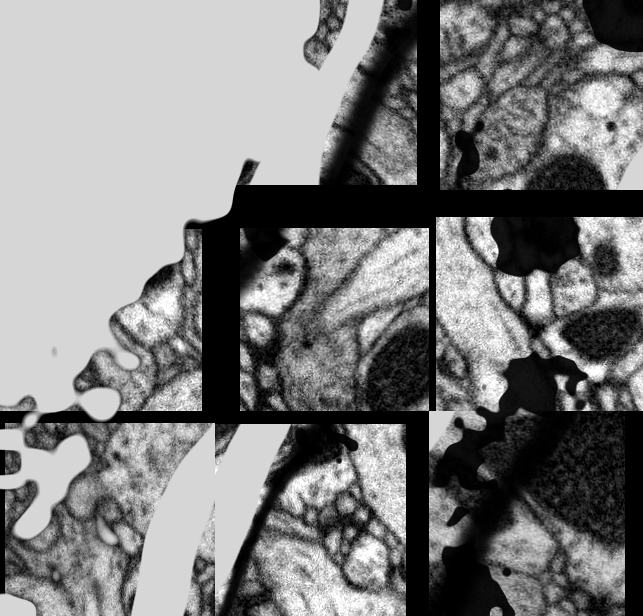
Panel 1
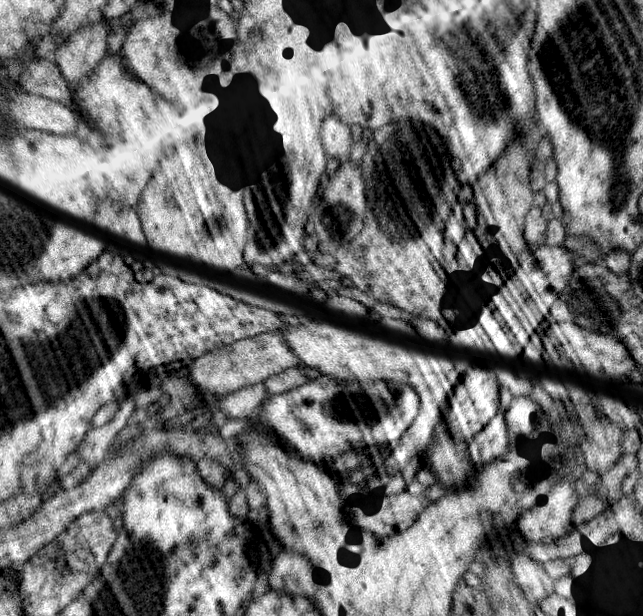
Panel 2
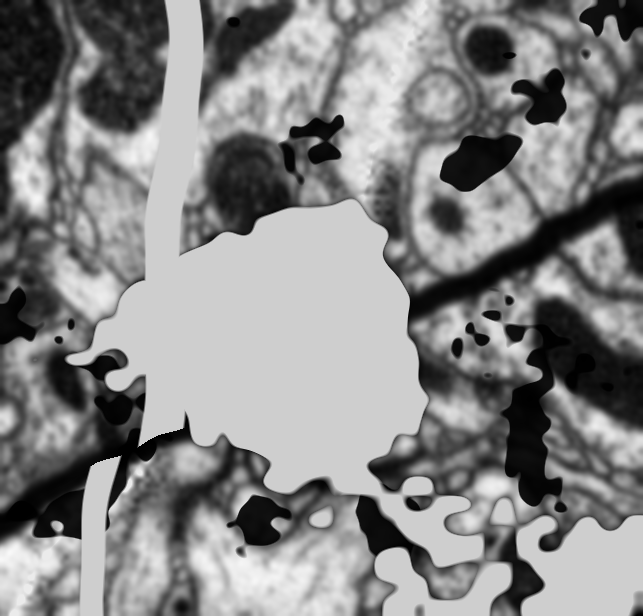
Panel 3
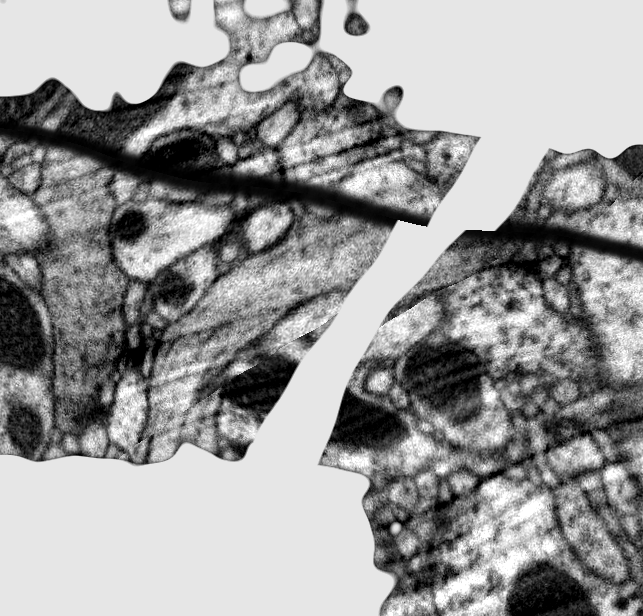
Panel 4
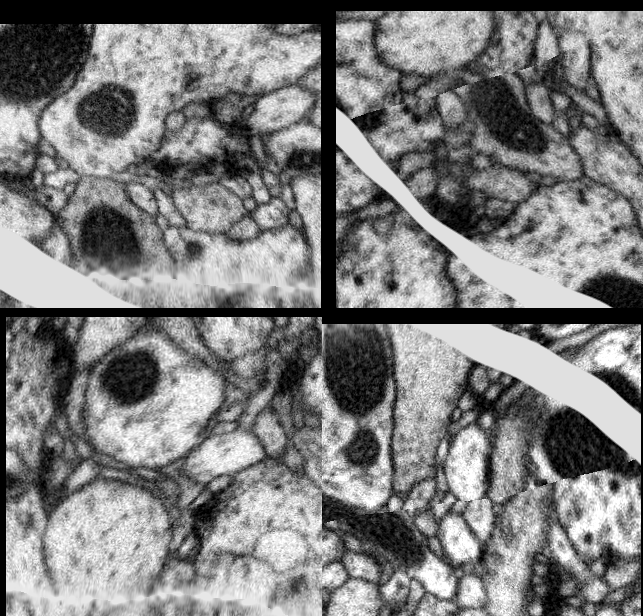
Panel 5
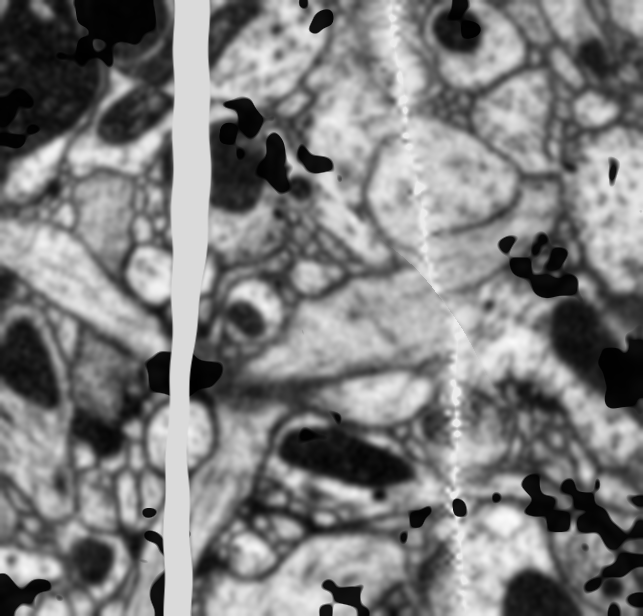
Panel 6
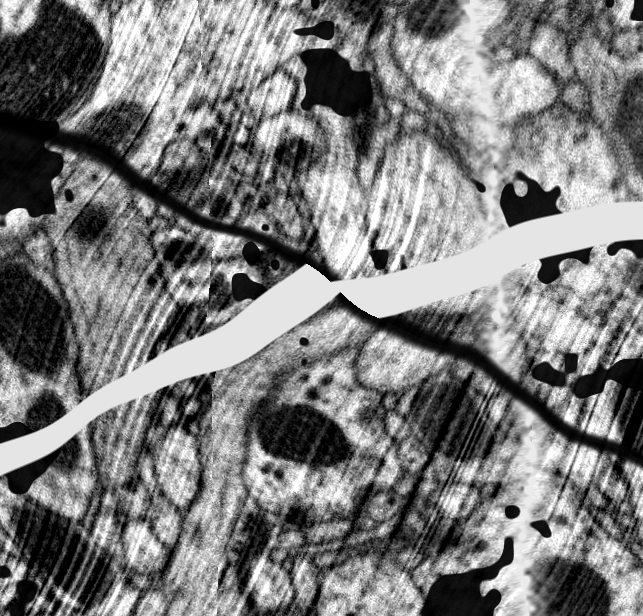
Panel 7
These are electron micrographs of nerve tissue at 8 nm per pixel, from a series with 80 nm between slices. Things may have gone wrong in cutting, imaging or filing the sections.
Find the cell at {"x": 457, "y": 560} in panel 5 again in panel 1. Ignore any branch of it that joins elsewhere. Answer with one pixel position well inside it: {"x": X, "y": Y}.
{"x": 537, "y": 311}

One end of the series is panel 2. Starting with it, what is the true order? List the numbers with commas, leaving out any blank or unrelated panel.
2, 3, 6, 1, 4, 7, 5

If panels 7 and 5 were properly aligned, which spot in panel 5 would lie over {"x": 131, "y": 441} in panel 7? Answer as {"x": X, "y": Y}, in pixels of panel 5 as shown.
{"x": 428, "y": 444}

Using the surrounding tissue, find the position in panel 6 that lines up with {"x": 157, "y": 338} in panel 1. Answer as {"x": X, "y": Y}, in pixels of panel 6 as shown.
{"x": 467, "y": 97}

